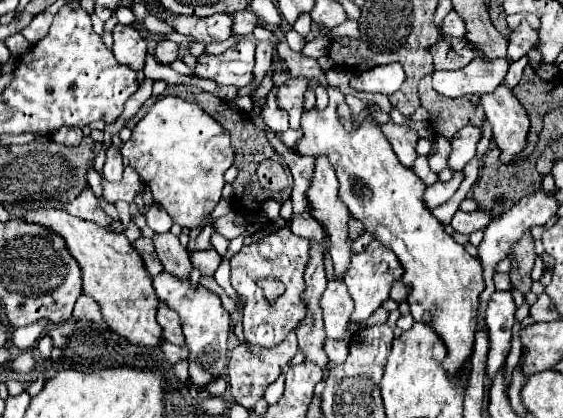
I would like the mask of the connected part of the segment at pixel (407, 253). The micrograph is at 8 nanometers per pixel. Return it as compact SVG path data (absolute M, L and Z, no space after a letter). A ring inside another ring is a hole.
M326 86L326 92L330 98L328 106L324 110L314 106L302 116L304 140L300 142L298 152L304 156L326 156L330 164L334 164L340 180L340 200L350 208L350 214L376 236L376 240L398 256L404 268L402 280L412 286L408 304L414 320L432 324L448 348L448 356L442 366L450 374L458 374L472 354L474 334L478 330L478 296L484 290L482 264L444 232L444 226L424 204L426 184L414 174L414 170L404 168L398 162L390 142L380 132L380 124L374 120L378 104L366 102L366 118L358 130L348 132L336 110L346 96L334 86Z

